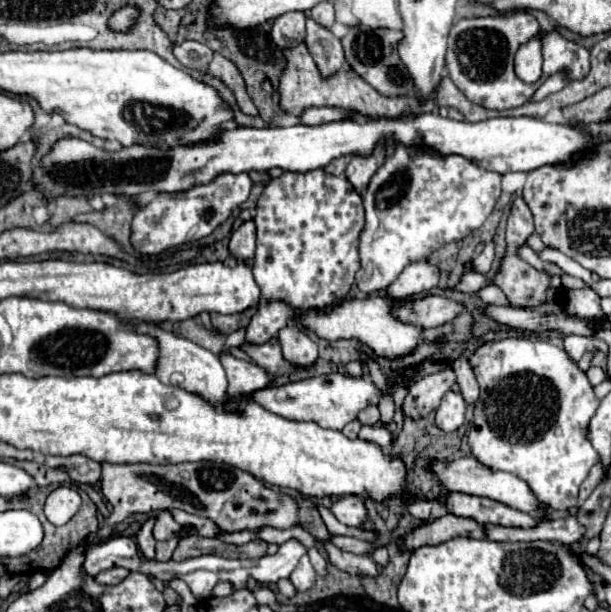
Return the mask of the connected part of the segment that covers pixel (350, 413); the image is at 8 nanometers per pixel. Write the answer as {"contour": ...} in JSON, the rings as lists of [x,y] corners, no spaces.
{"contour":[[[329,373],[329,375],[319,375],[295,383],[287,383],[281,387],[267,387],[253,391],[251,395],[245,395],[243,399],[251,399],[259,403],[263,409],[291,419],[291,421],[313,421],[319,427],[325,429],[343,429],[349,421],[357,417],[357,413],[369,405],[379,403],[379,391],[369,379],[363,377],[351,377],[351,375],[339,375],[339,373]]]}

